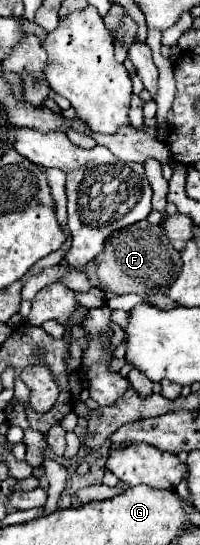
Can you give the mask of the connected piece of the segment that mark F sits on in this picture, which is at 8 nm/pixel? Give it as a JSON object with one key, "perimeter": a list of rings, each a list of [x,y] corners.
{"perimeter":[[[141,220],[137,224],[113,232],[105,240],[103,252],[85,266],[85,274],[91,286],[97,286],[113,294],[135,292],[141,294],[143,298],[151,298],[157,292],[165,294],[179,276],[179,270],[181,270],[181,252],[175,250],[171,242],[167,242],[167,236],[163,234],[161,226],[149,224],[147,220]]]}

